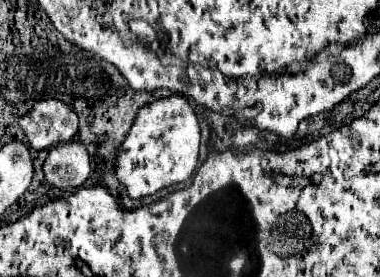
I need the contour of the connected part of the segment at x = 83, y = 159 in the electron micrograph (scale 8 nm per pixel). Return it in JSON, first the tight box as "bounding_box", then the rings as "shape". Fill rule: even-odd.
{"bounding_box":[43,143,89,189],"shape":[[[63,143],[49,151],[43,165],[45,177],[53,187],[71,189],[85,183],[89,177],[89,155],[81,143]]]}

